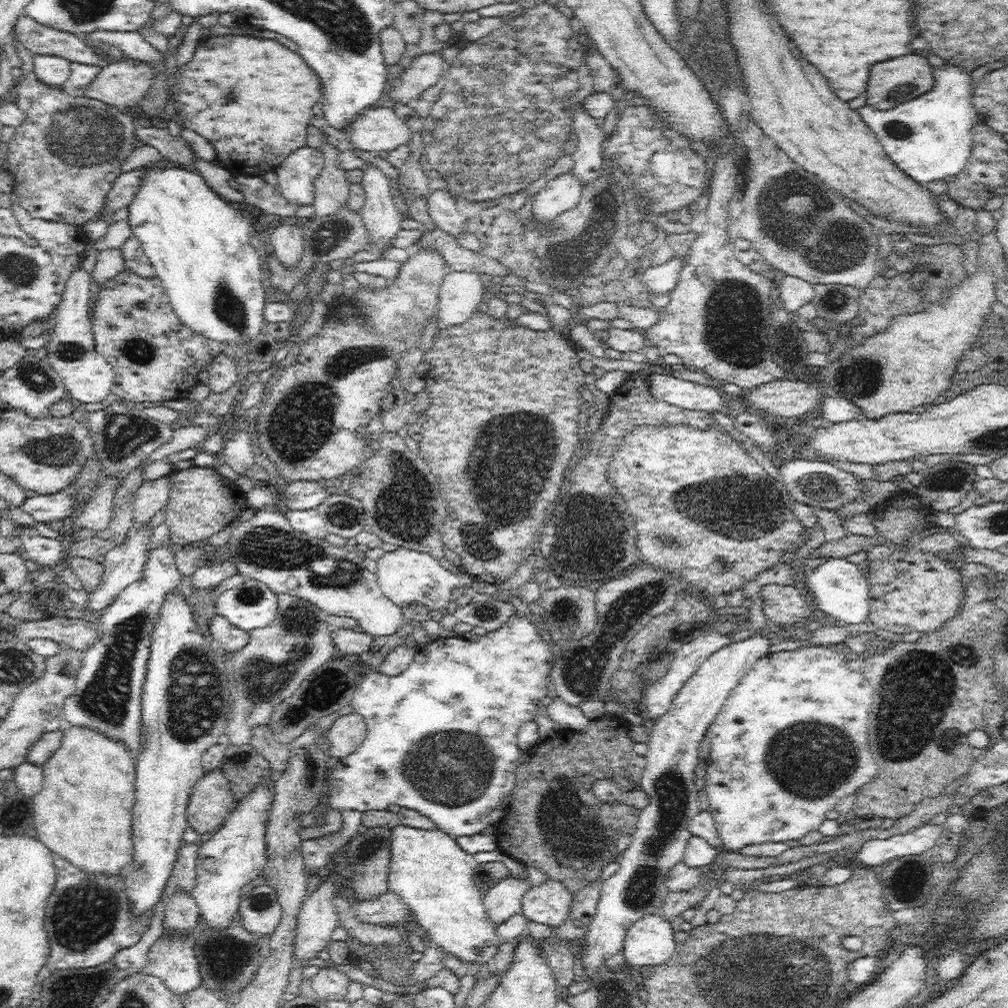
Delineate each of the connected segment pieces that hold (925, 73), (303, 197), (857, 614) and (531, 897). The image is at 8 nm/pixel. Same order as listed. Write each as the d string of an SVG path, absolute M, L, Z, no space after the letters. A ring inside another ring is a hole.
M914 53L874 64L872 66L872 76L870 76L870 82L868 82L866 106L872 106L877 110L890 110L890 108L895 108L932 91L935 84L933 70L927 58L914 56Z
M302 146L274 169L278 175L276 188L286 201L308 206L314 203L314 182L324 165L325 158L320 149Z
M830 558L808 573L806 586L815 599L817 611L830 620L842 620L846 628L854 628L868 621L870 612L870 583L866 579L864 565L852 564L846 558Z
M548 878L545 883L532 886L524 893L521 912L528 920L554 928L566 920L573 896L561 882Z

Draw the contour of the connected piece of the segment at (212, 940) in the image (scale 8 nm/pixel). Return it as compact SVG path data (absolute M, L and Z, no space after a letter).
M231 923L228 928L204 929L194 944L194 955L202 975L202 988L210 991L236 994L254 978L264 958L256 945L257 935L246 930L242 924Z

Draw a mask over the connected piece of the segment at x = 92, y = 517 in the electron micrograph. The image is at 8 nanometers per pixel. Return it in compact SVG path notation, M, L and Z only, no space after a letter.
M117 476L105 479L105 482L99 485L94 495L89 498L87 505L81 506L78 513L72 516L65 526L61 526L58 532L64 534L67 530L83 528L103 533L112 521L113 498L120 485L121 482Z

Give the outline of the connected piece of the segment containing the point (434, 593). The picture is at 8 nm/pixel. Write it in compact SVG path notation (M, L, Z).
M400 548L394 552L386 552L377 561L377 580L385 598L404 608L410 604L420 603L430 611L444 612L448 608L452 592L457 587L468 588L473 584L474 578L465 570L459 568L457 572L448 572L440 566L440 562L426 552L418 552Z

